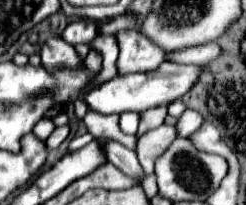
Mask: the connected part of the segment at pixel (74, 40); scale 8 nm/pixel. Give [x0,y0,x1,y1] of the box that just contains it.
[61,19,97,45]

